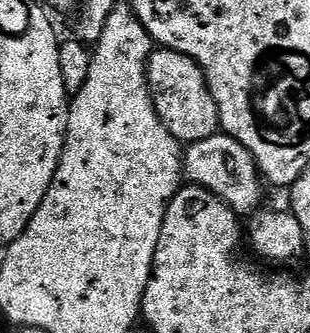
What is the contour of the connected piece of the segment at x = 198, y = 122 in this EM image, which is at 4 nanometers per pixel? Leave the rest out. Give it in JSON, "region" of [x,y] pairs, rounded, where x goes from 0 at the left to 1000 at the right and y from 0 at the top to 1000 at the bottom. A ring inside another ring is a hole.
{"region":[[[503,141],[474,180],[474,255],[487,261],[487,291],[516,366],[568,420],[613,438],[710,393],[700,306],[674,270],[661,222],[623,174],[555,144]]]}

